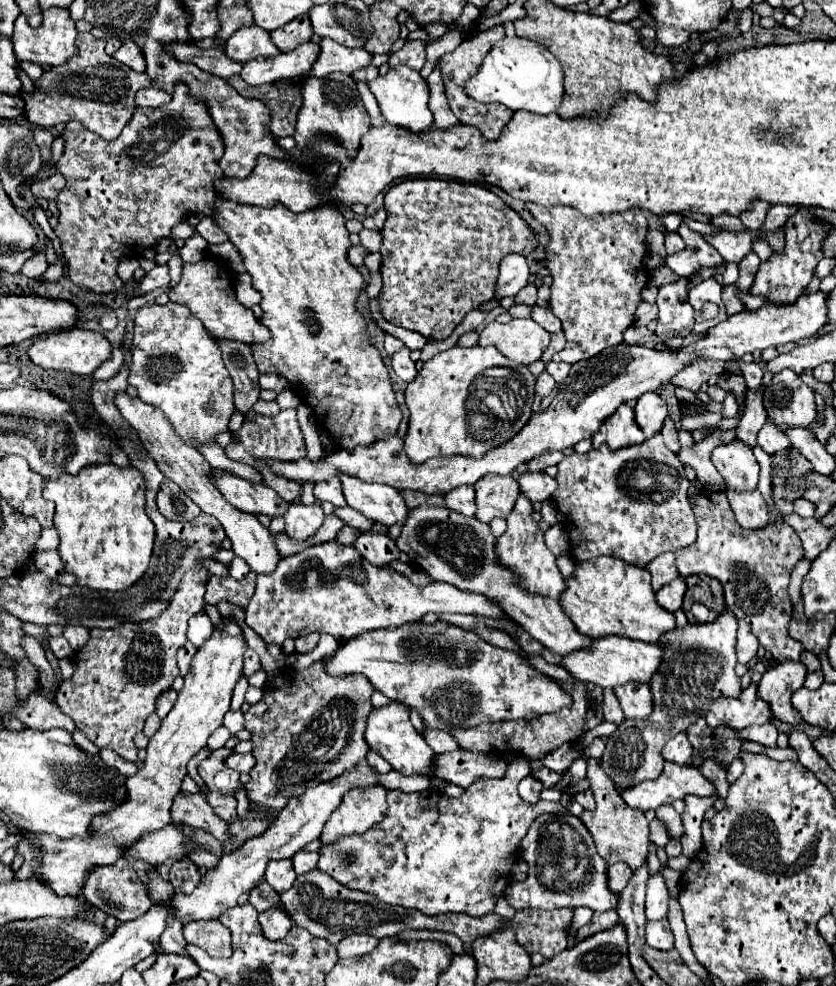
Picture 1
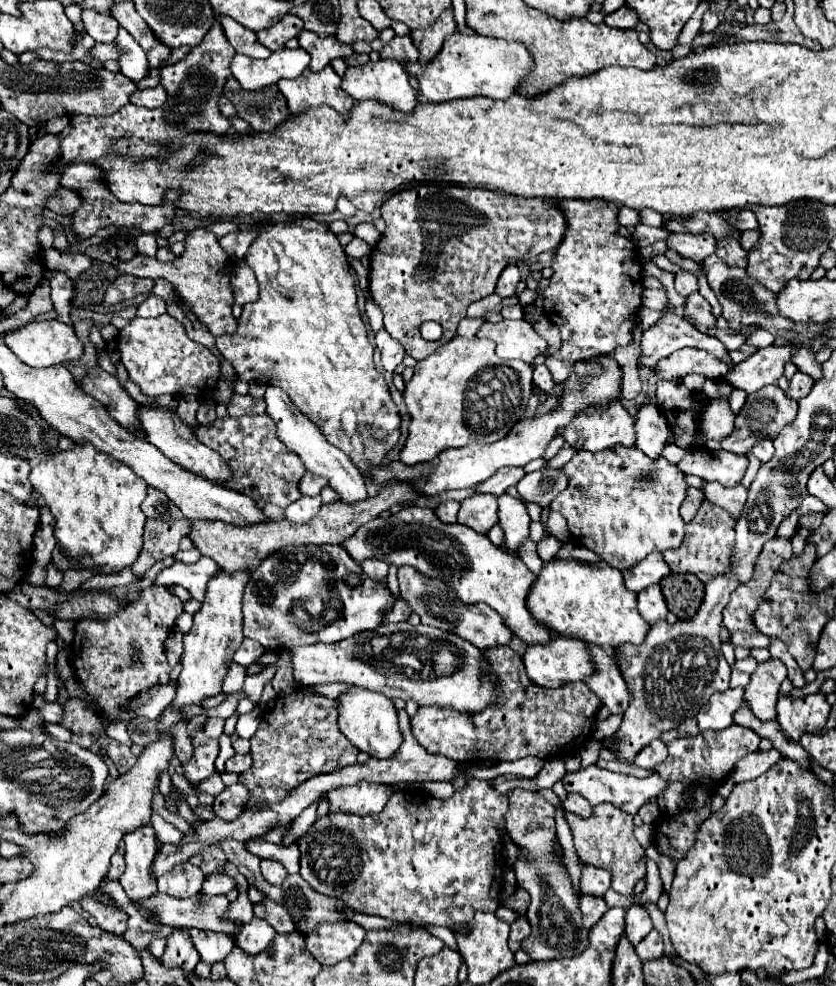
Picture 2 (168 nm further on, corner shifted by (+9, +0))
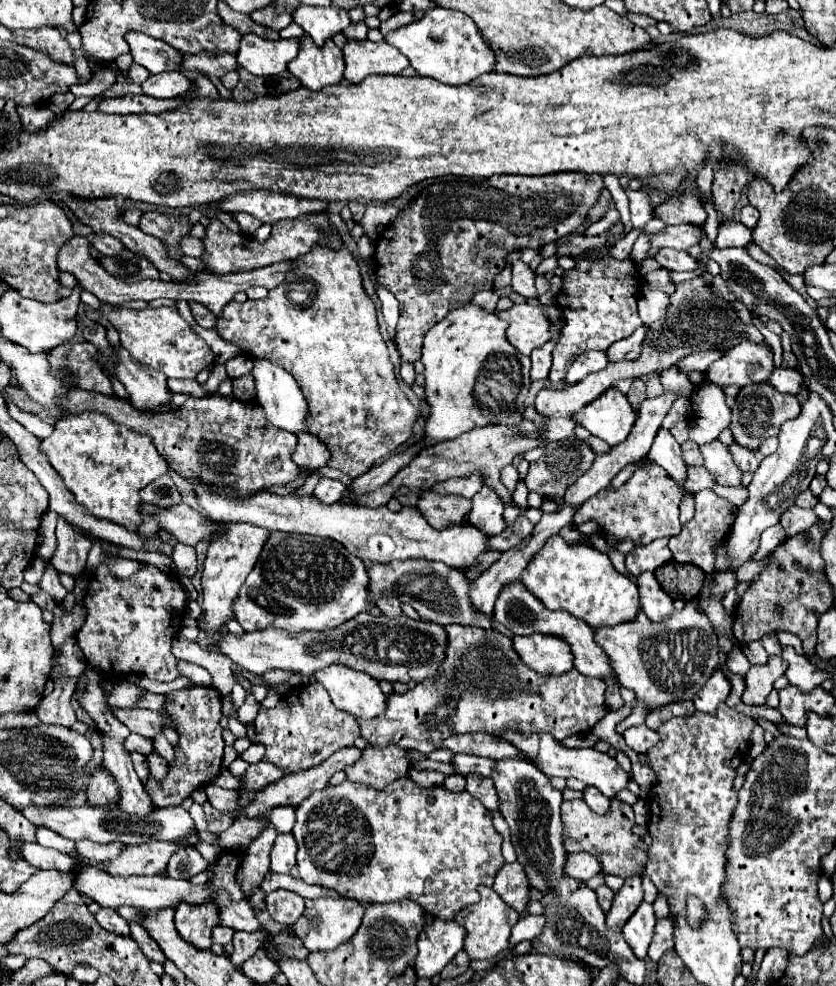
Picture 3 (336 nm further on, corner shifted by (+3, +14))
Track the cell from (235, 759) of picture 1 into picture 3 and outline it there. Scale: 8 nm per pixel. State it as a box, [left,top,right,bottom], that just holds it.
[241,743,265,763]

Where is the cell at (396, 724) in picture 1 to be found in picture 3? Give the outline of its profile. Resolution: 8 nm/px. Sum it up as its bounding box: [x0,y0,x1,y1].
[315,665,387,719]

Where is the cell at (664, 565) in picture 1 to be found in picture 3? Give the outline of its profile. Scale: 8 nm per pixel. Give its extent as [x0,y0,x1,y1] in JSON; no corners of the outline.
[627,539,671,575]

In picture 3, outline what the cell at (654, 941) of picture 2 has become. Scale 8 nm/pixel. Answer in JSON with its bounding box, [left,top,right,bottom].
[649,919,673,961]

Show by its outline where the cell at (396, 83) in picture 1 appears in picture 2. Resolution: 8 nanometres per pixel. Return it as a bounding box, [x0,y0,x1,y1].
[341,59,417,111]

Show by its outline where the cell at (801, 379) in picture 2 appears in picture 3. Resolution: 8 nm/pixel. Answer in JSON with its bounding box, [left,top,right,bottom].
[769,367,807,395]

